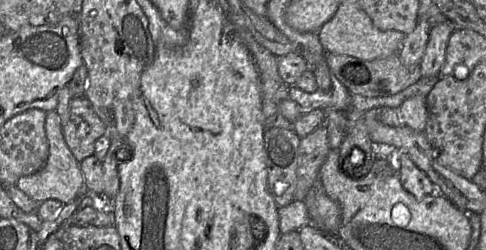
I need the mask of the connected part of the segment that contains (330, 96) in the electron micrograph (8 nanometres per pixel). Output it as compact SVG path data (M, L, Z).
M332 73L330 77L332 79L332 87L330 90L323 91L318 89L313 93L307 93L292 85L289 88L288 98L297 103L302 110L332 108L343 111L344 109L348 109L351 94Z

